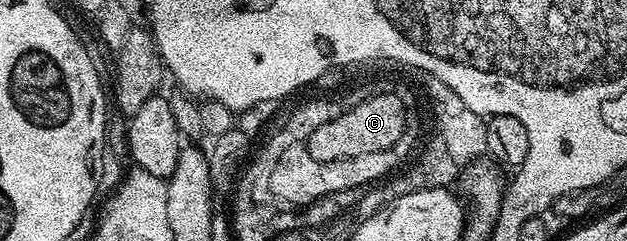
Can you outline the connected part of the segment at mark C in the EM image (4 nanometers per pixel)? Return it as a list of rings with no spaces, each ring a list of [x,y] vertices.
[[[381,96],[359,101],[353,109],[326,121],[311,133],[313,155],[325,161],[339,161],[347,157],[360,157],[362,153],[376,153],[399,141],[402,123],[401,104],[397,99]]]

